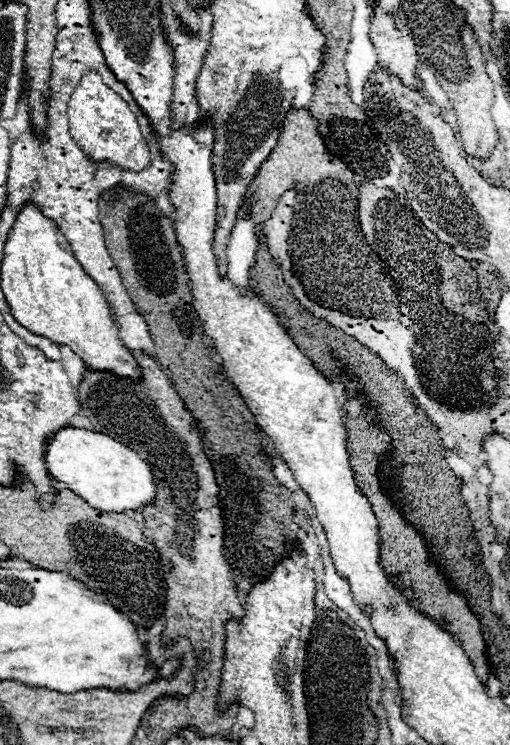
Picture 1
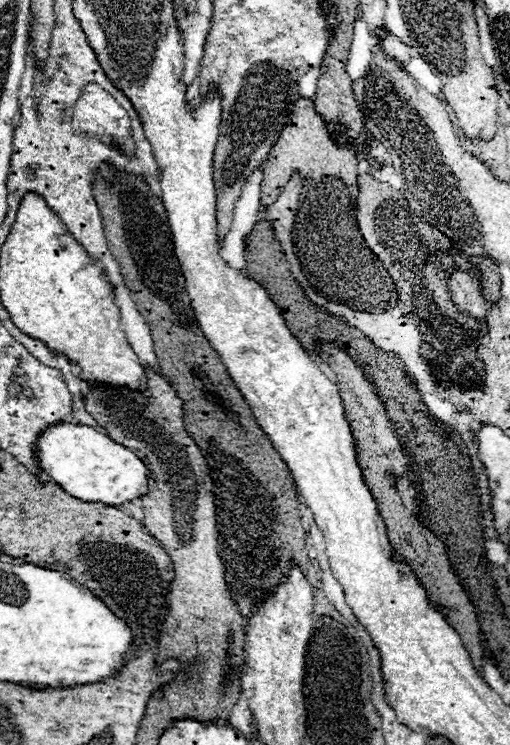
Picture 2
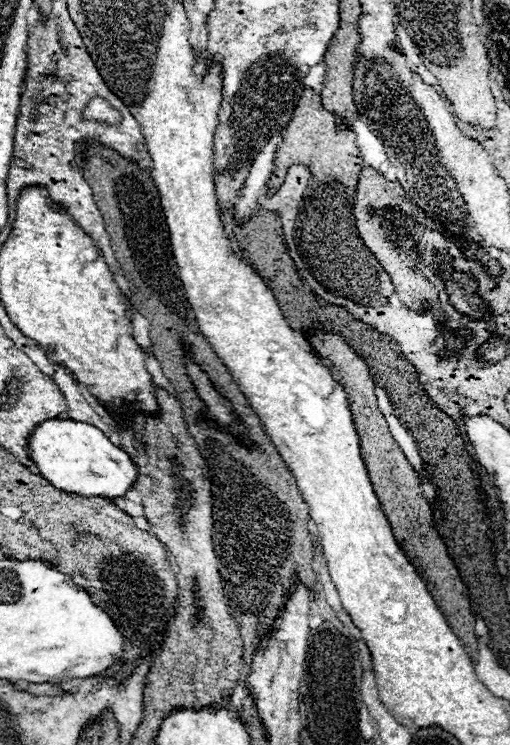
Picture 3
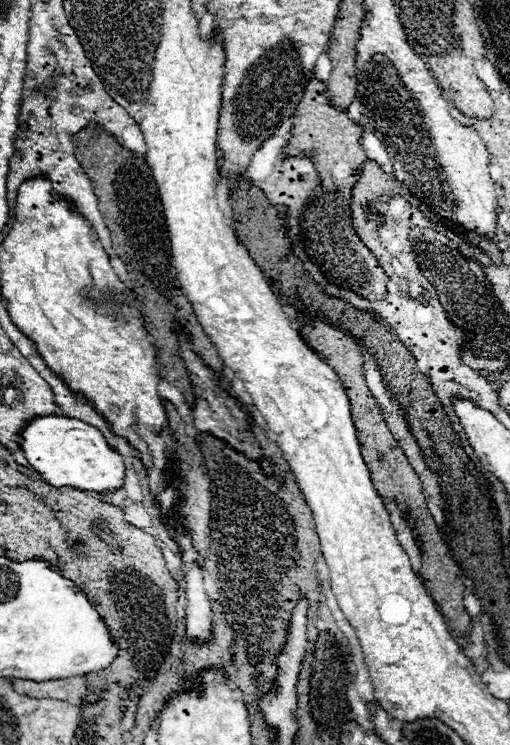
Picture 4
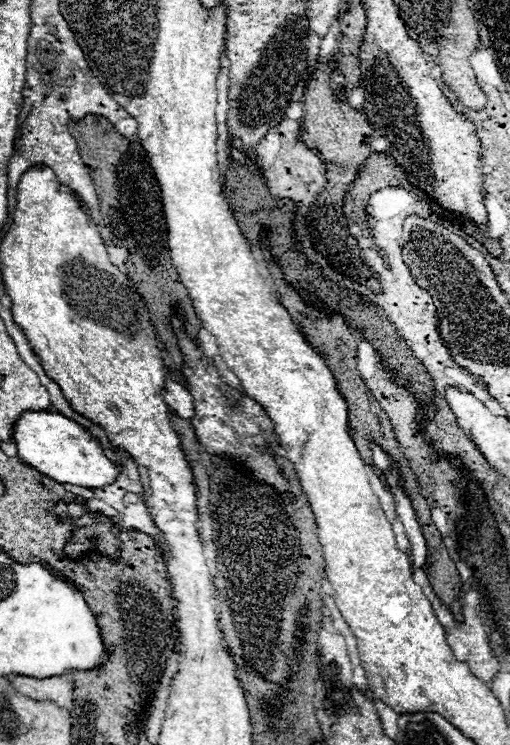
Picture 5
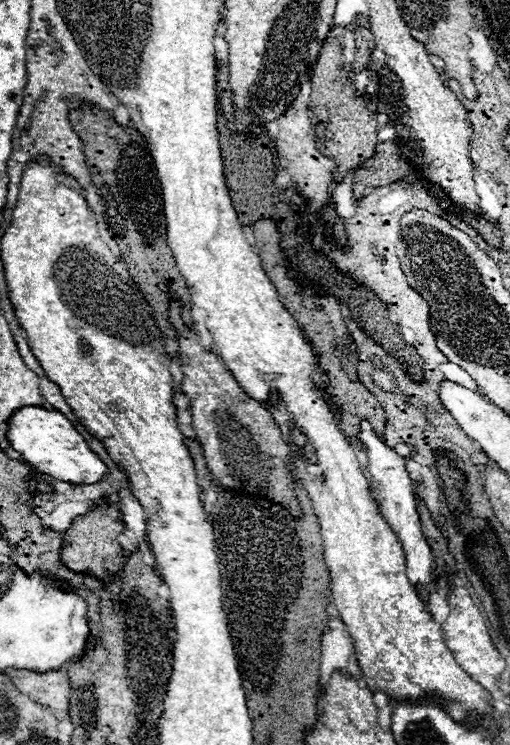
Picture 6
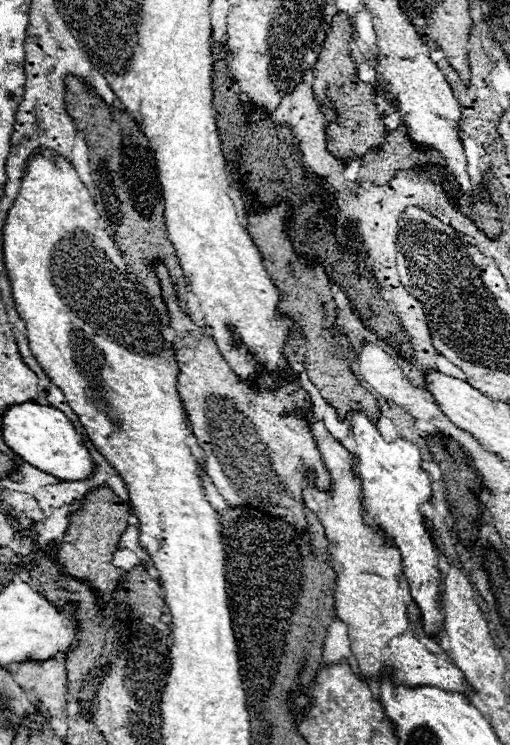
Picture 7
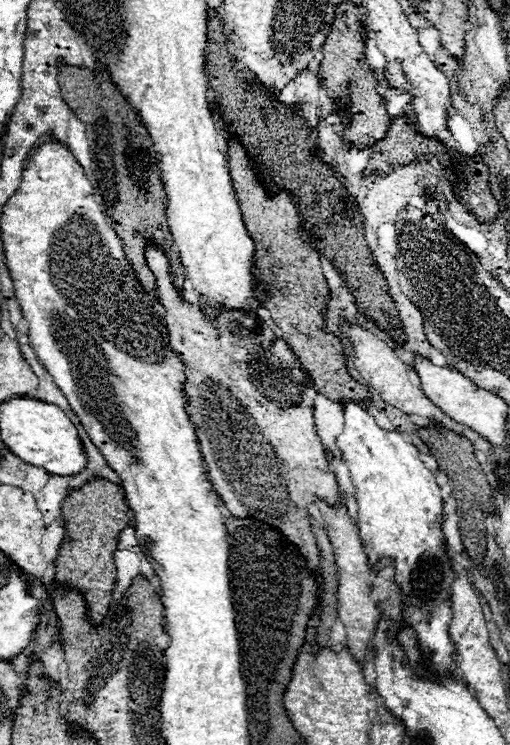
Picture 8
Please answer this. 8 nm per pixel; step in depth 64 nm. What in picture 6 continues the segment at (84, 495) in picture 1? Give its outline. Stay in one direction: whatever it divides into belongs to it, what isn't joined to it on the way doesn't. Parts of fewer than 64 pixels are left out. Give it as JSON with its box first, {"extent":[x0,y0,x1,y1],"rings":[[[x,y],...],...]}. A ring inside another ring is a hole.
{"extent":[6,406,106,484],"rings":[[[22,406],[18,408],[8,422],[6,438],[10,446],[22,454],[22,460],[36,468],[42,474],[54,476],[56,480],[70,484],[94,484],[98,482],[106,466],[102,460],[88,448],[82,434],[74,428],[74,424],[58,410],[46,410],[42,406]]]}

